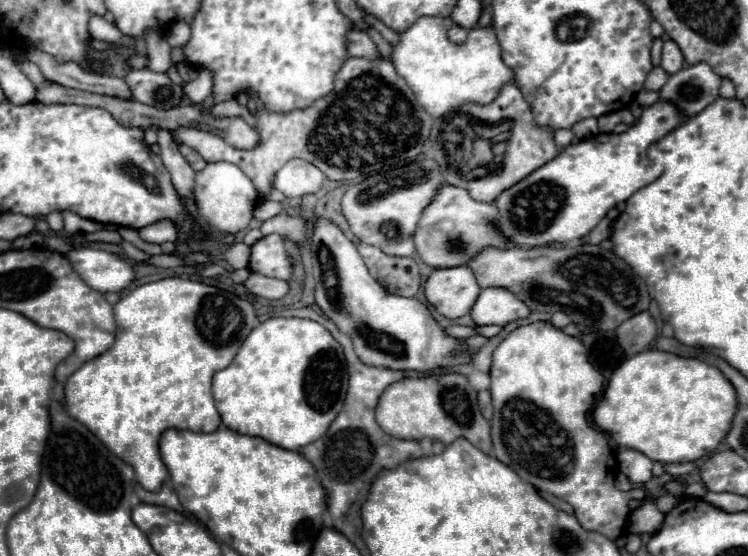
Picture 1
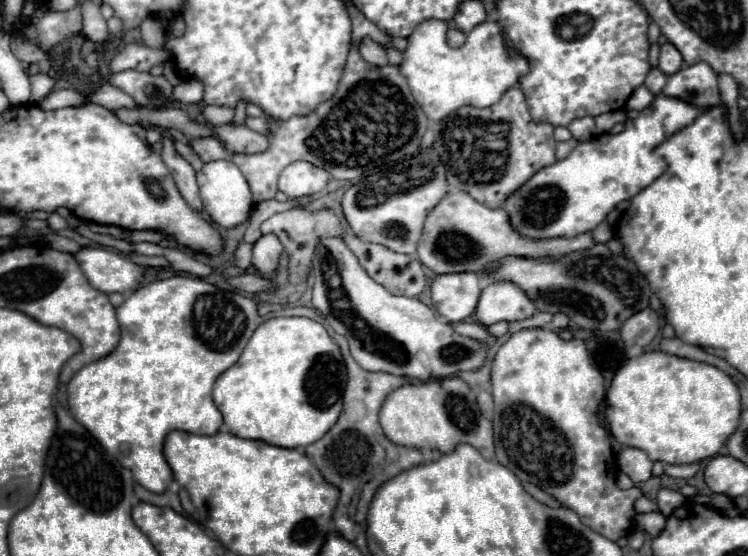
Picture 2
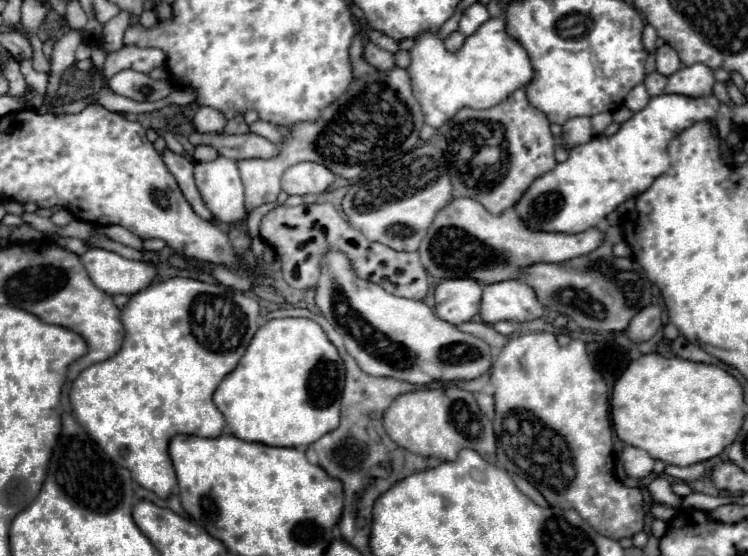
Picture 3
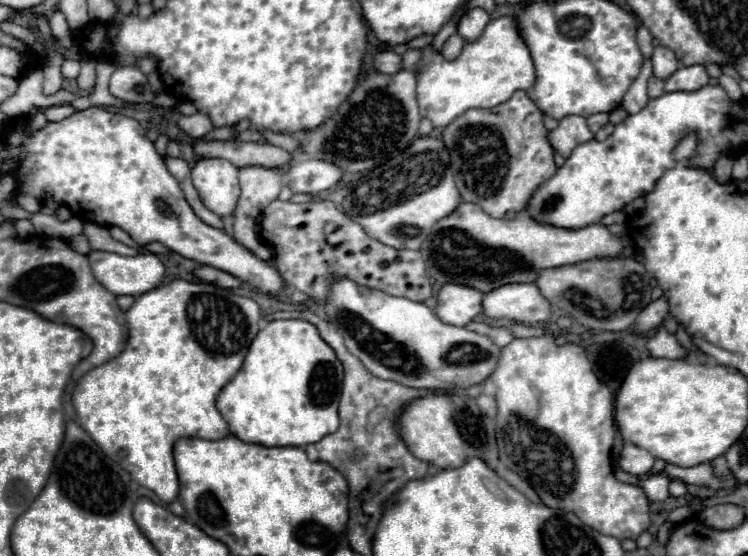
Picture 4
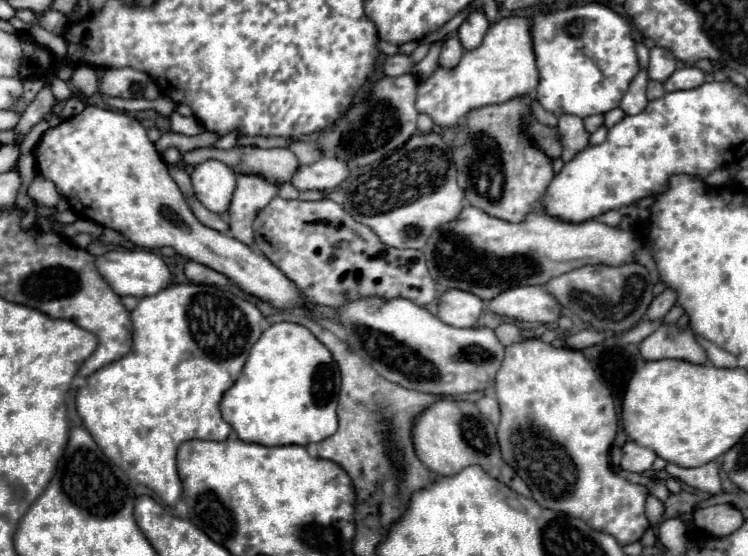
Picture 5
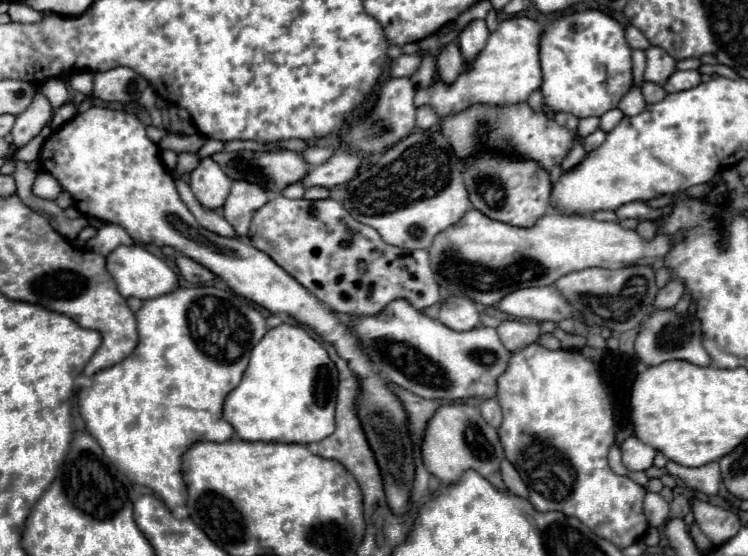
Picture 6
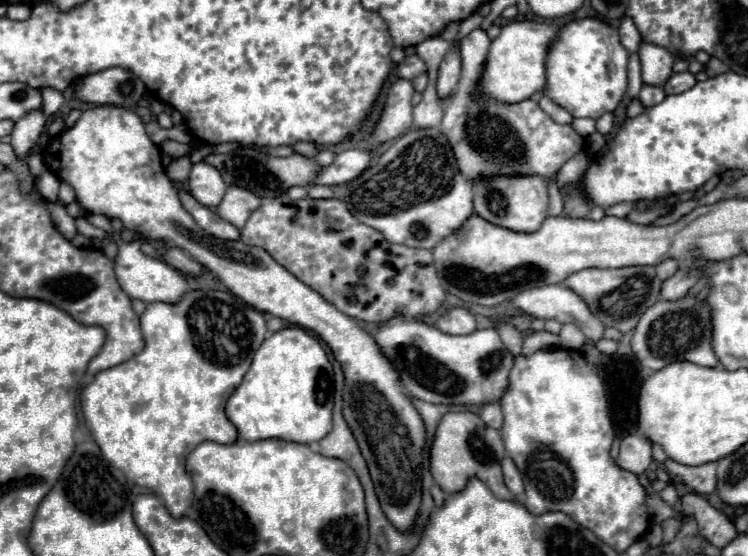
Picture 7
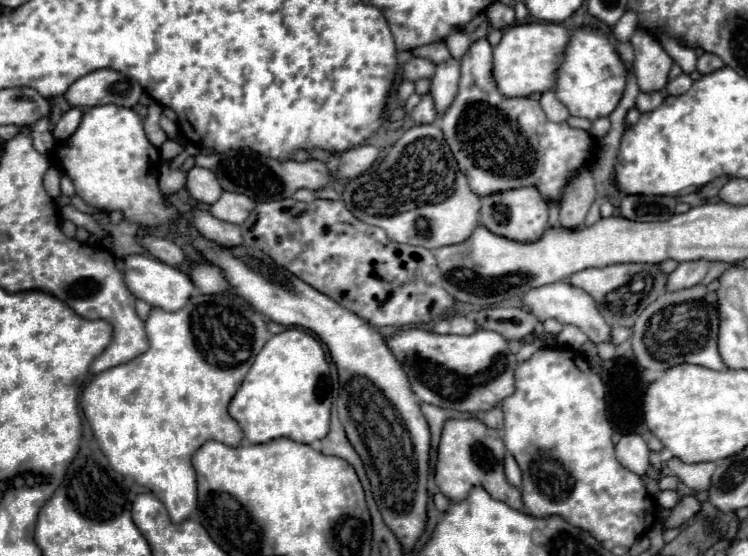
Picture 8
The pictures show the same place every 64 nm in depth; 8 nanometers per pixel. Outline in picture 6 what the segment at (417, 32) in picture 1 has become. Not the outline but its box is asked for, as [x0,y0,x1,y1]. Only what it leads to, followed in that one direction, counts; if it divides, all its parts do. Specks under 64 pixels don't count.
[414,16,542,118]

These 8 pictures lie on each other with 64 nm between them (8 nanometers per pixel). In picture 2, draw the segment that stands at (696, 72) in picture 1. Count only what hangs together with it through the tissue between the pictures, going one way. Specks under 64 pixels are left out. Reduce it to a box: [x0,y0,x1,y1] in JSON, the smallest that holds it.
[662,62,720,108]

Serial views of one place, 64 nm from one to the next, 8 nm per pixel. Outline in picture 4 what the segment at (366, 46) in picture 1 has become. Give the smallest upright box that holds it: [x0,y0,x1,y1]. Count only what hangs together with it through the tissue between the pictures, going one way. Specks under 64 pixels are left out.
[374,52,402,74]

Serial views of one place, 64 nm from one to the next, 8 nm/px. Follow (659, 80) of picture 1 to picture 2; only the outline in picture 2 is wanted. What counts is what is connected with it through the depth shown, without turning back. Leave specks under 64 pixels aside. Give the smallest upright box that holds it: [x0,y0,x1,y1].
[644,68,666,96]

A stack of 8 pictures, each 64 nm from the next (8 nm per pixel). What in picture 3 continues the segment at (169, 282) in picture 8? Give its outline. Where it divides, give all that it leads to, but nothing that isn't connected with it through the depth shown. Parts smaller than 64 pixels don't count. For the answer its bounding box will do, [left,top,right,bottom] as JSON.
[82,248,156,294]

